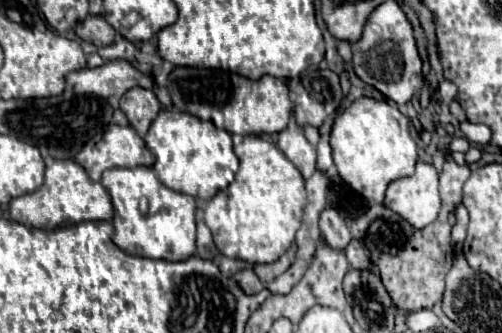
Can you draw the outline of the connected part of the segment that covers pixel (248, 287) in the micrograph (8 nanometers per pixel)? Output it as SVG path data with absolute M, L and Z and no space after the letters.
M251 268L239 270L233 278L235 278L235 280L237 280L237 284L243 288L243 292L245 292L245 294L259 294L259 292L265 288L265 286L263 286L263 282L257 278L257 274L255 274Z

